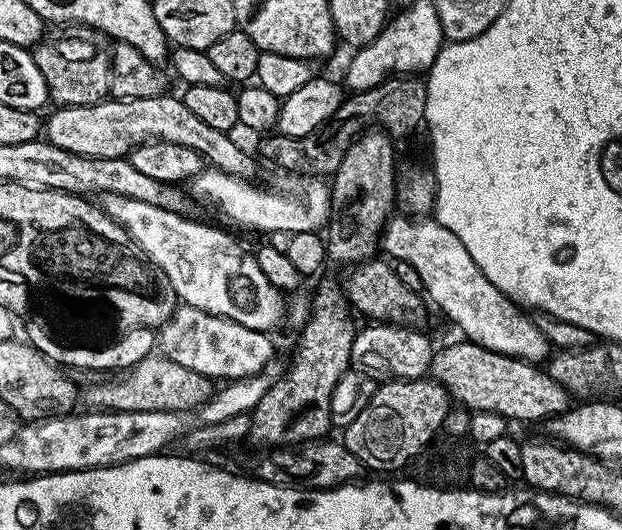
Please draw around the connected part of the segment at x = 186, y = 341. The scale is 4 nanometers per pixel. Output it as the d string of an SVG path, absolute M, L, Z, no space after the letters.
M181 304L159 328L158 347L163 356L186 369L214 381L229 381L249 378L265 369L266 363L272 361L276 355L270 338L268 333L254 331L225 317L212 316Z

